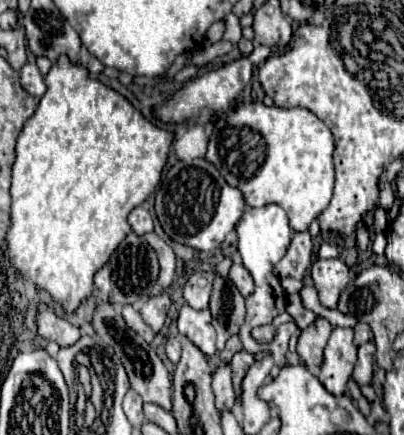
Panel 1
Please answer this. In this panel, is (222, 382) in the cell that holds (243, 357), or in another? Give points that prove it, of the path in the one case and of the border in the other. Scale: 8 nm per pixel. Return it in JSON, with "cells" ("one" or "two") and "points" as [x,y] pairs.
{"cells":"two","points":[[229,365],[233,374],[233,387],[238,403]]}

